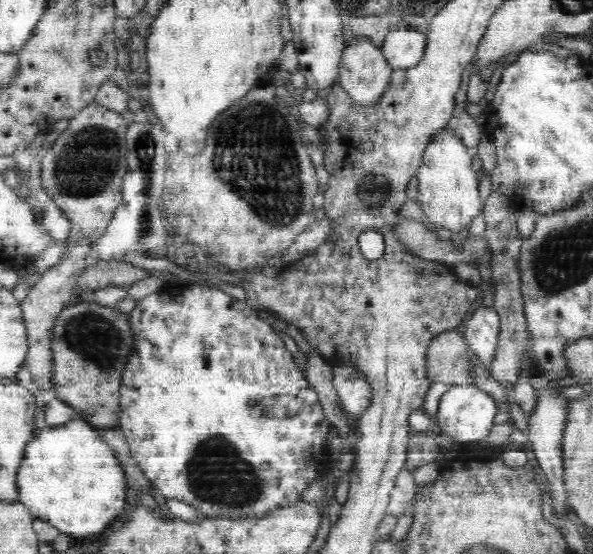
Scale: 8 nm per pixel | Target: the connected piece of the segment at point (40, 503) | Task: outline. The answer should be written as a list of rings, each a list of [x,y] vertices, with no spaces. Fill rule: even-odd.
[[[86,419],[68,421],[62,425],[45,426],[38,430],[38,434],[27,444],[24,462],[18,474],[19,502],[31,510],[33,516],[39,516],[50,524],[56,526],[62,533],[74,538],[88,537],[94,534],[102,534],[112,524],[119,527],[123,521],[120,514],[128,512],[128,475],[126,469],[120,464],[117,450],[106,442],[98,428],[90,426]]]

